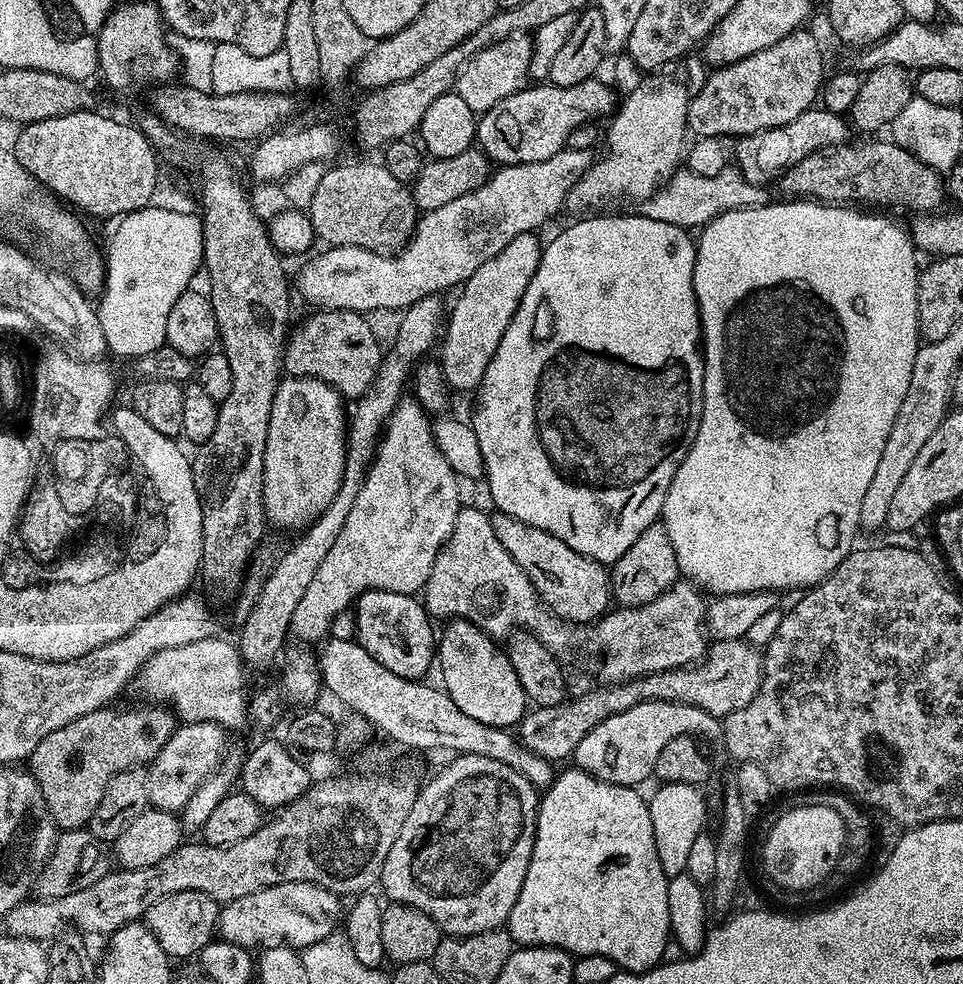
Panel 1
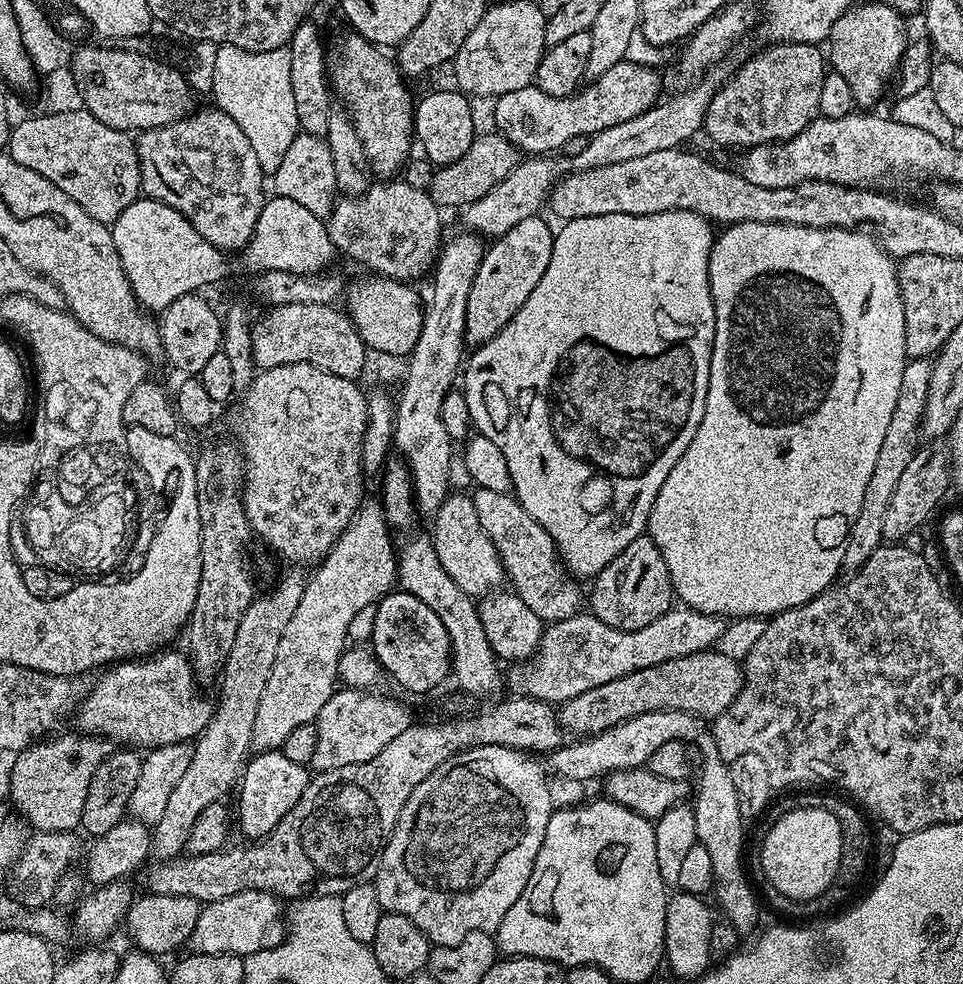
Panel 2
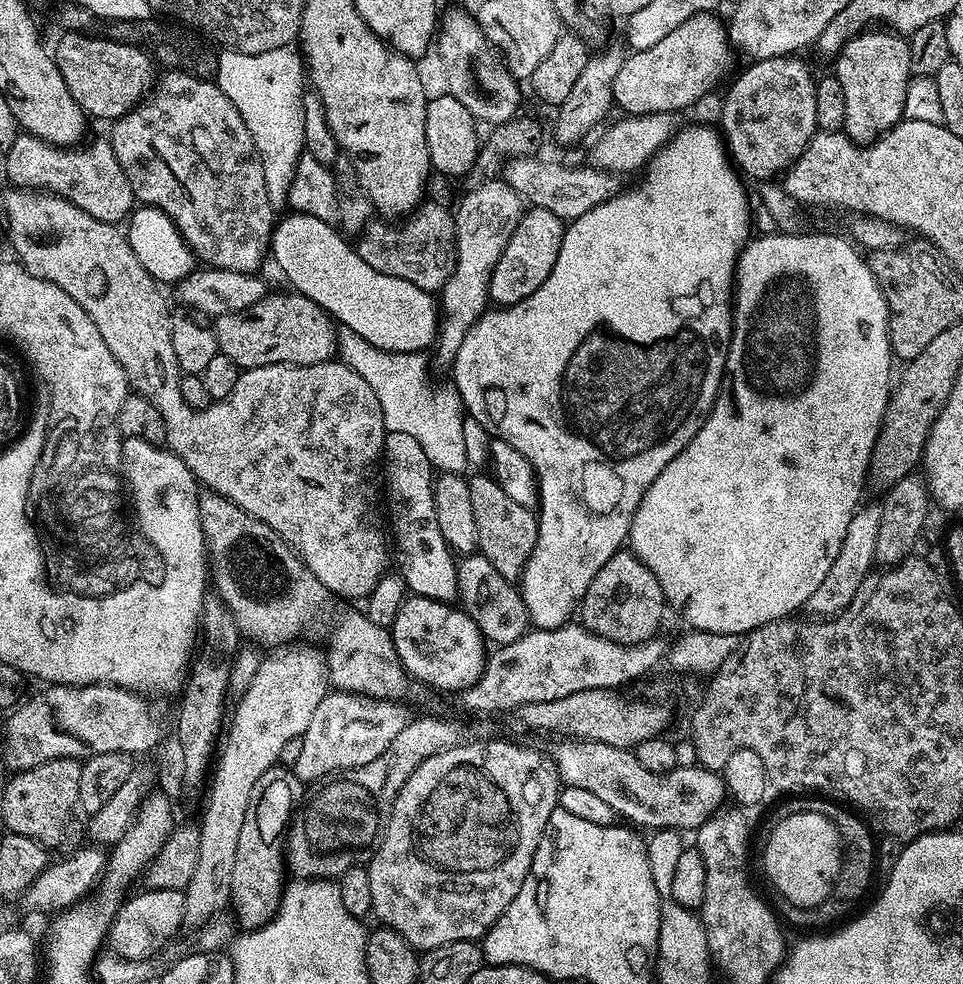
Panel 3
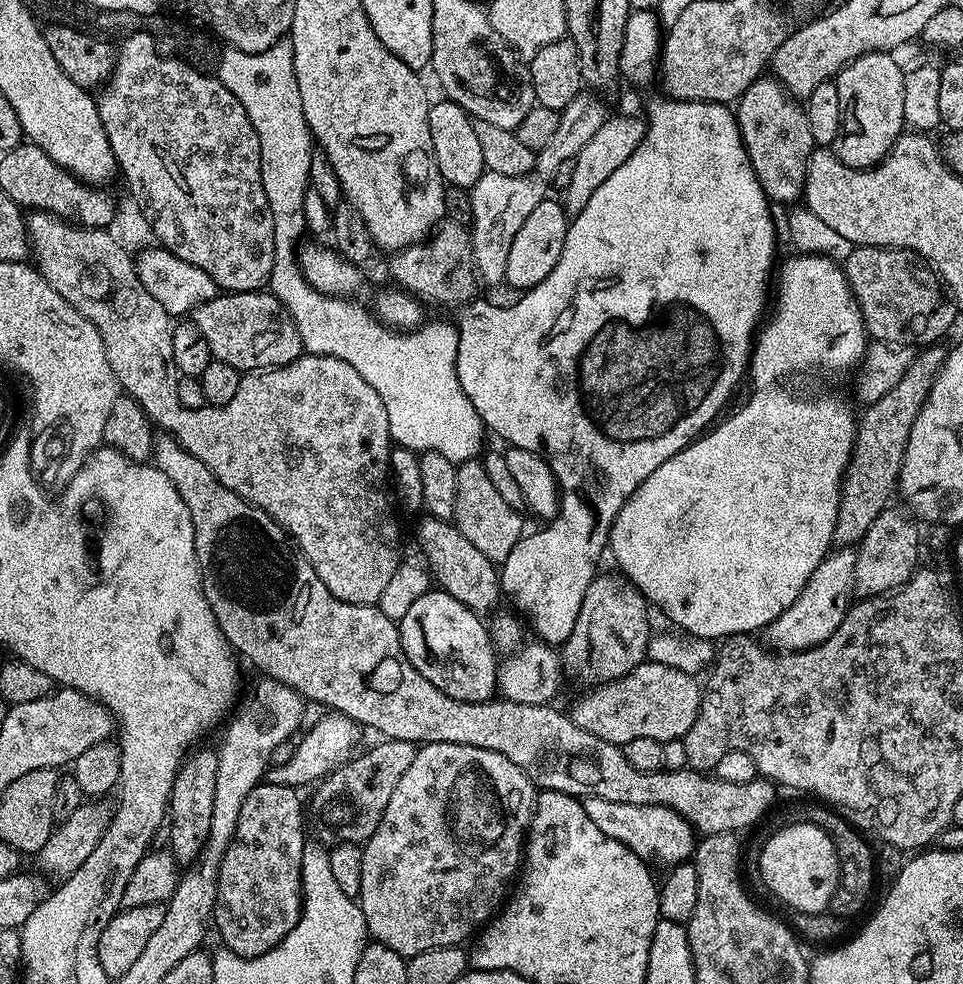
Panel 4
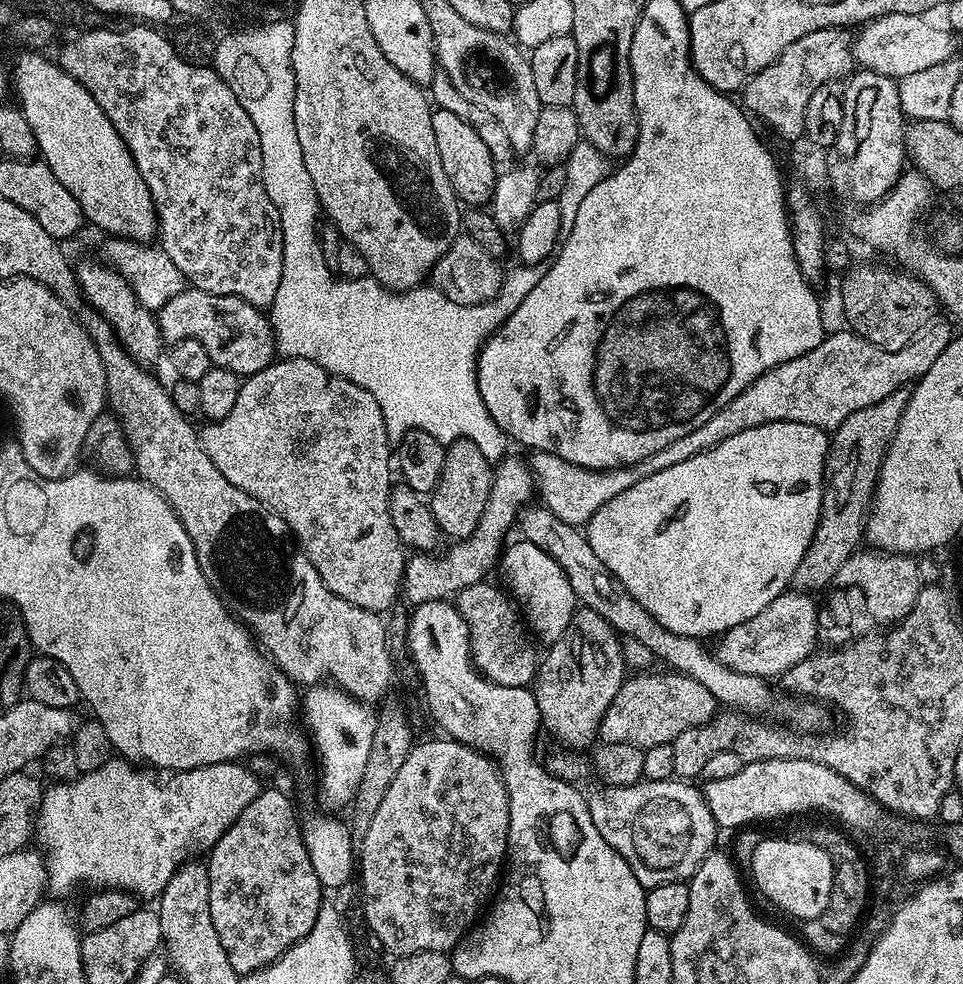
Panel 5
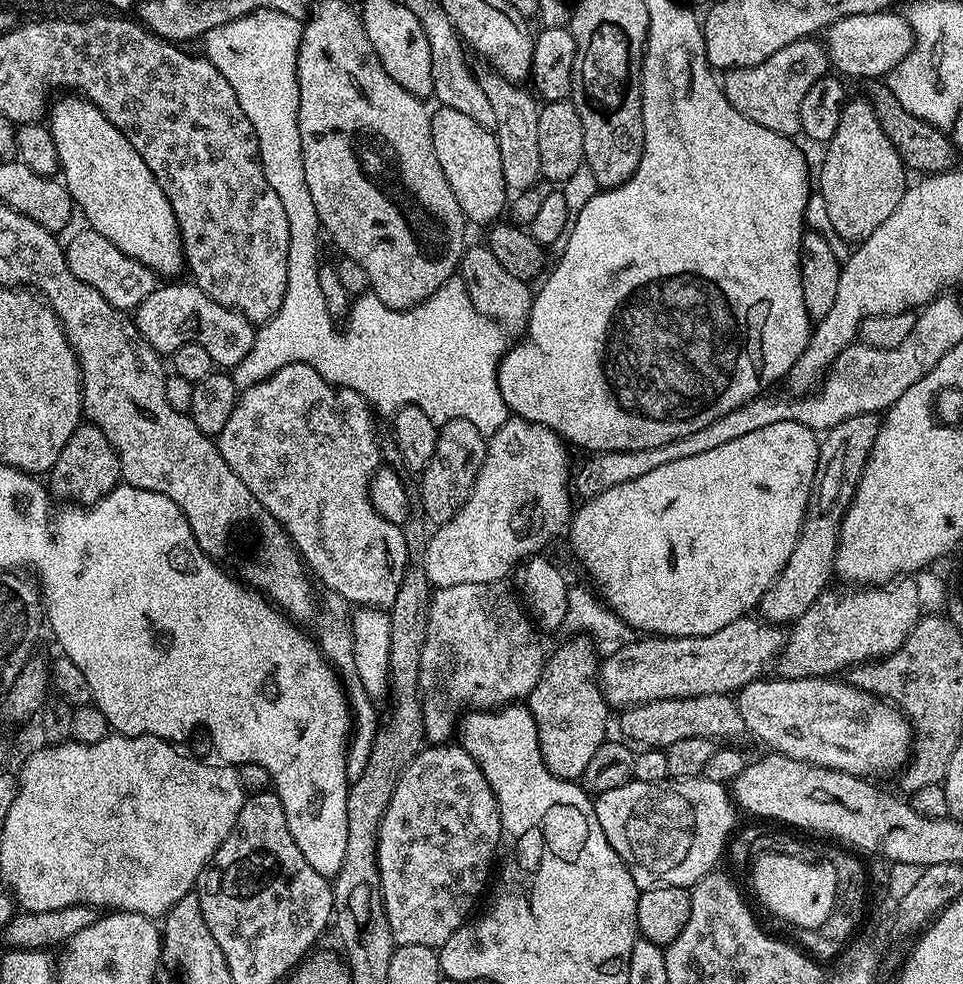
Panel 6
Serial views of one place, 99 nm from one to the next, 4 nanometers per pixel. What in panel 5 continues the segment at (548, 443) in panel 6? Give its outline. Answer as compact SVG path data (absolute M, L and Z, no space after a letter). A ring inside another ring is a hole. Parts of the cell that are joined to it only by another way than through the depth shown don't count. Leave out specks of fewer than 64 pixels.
M505 458L499 461L492 478L490 498L486 502L486 510L467 540L455 541L445 556L432 554L412 554L407 557L404 565L402 581L402 596L409 600L409 605L415 606L431 600L448 600L455 597L463 588L471 584L481 583L488 571L495 569L498 557L505 547L504 535L513 531L516 516L525 504L534 496L533 473L529 465L522 459Z

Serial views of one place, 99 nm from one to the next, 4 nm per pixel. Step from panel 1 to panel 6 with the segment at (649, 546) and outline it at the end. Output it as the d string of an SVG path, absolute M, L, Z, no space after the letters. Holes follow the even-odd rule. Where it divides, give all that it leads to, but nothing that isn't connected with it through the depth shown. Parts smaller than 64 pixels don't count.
M583 634L573 635L566 639L565 644L556 648L556 653L549 655L544 662L544 669L540 672L538 682L534 690L528 695L526 706L534 718L538 732L538 746L542 762L546 764L546 770L563 780L579 781L581 774L594 758L594 750L602 746L606 739L604 731L608 728L608 712L610 705L604 699L598 683L598 655L595 645Z

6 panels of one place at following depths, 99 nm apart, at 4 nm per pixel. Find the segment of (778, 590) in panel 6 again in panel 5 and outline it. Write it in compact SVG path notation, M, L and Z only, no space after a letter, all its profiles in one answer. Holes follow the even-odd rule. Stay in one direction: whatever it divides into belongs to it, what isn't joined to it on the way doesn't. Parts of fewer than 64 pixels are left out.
M902 387L894 390L894 394L886 394L882 402L874 402L874 406L854 410L854 414L850 414L850 418L843 420L831 433L828 457L824 463L820 521L814 530L810 550L806 550L806 558L802 558L792 579L792 584L797 589L809 594L815 593L815 588L827 589L834 574L842 570L846 558L850 558L861 547L866 536L872 495L876 492L876 479L890 442L898 430L902 412L906 410L906 402L910 402L909 389Z

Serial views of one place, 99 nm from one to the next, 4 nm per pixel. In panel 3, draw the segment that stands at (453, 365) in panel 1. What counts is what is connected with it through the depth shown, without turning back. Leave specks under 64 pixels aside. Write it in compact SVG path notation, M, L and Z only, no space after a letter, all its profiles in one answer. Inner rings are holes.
M529 207L525 211L518 226L514 226L514 234L510 234L510 242L506 242L506 250L502 250L502 258L498 258L498 264L490 274L488 299L493 305L522 302L522 298L534 294L534 290L546 282L550 270L554 270L554 262L558 262L565 227L565 221L560 220L558 214L550 214L550 210Z

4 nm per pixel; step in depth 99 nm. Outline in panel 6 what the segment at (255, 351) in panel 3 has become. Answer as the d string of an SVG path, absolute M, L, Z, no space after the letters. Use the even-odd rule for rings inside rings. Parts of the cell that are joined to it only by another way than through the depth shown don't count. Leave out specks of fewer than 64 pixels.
M164 282L134 309L134 323L145 340L155 352L171 354L178 346L197 344L206 346L213 365L224 370L235 368L246 354L250 354L256 337L256 328L242 314L233 308L214 302L205 292L191 282Z

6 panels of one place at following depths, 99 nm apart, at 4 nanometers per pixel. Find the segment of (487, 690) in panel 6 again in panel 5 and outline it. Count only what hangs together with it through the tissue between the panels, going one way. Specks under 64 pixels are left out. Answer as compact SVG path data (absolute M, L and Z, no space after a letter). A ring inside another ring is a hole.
M488 583L466 586L454 600L468 627L472 643L472 662L487 680L498 686L527 688L535 681L538 671L537 645L517 605L503 591L500 593L494 585Z

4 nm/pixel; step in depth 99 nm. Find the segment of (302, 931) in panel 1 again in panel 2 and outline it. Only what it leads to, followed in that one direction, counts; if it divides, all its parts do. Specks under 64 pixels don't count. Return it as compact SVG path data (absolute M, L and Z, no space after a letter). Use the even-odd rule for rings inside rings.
M239 891L201 907L198 926L190 934L187 947L197 955L234 954L246 957L260 949L273 948L286 935L281 901L266 891Z

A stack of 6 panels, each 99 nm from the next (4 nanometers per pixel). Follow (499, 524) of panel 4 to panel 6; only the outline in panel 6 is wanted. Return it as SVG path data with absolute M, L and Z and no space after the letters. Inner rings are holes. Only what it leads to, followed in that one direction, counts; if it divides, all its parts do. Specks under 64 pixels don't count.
M454 418L443 424L436 437L434 458L430 458L430 462L418 476L420 480L418 504L424 516L437 526L454 518L454 514L468 501L468 495L472 492L487 449L486 438L478 430L478 426L474 426L474 422L466 422L466 418Z

